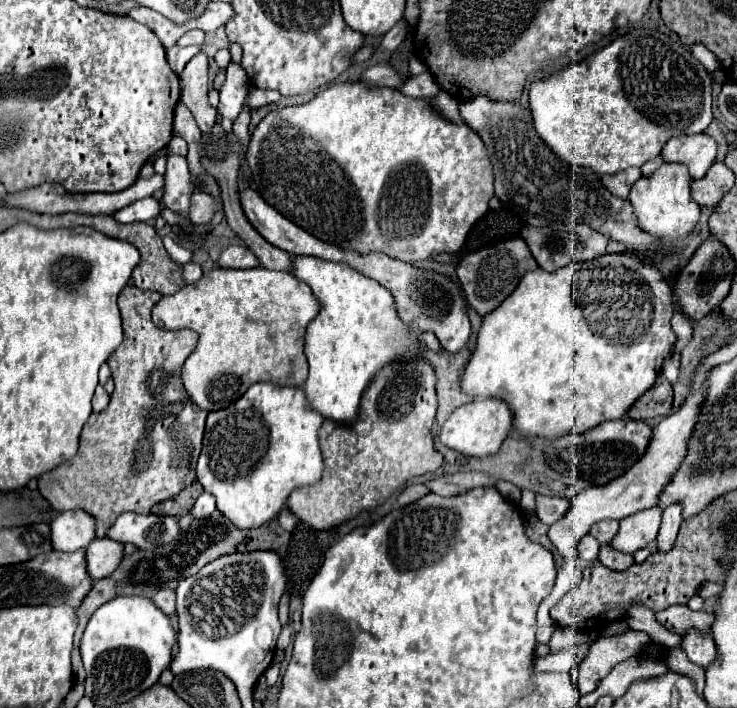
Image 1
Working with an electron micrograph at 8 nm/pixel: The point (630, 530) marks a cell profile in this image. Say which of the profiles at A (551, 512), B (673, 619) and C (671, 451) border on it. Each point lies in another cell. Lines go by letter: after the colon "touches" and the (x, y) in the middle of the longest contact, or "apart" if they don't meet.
A: apart
B: apart
C: touches (637, 511)

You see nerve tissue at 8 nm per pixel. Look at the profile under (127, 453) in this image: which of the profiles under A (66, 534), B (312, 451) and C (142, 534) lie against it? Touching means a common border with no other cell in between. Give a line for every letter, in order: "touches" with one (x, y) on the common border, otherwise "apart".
A: touches (85, 511)
B: touches (201, 448)
C: touches (124, 513)

